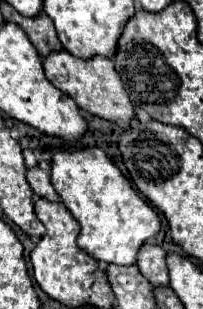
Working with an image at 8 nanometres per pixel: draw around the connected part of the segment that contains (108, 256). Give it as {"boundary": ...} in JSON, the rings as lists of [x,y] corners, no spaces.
{"boundary":[[[98,146],[58,150],[50,166],[54,190],[80,224],[78,246],[92,258],[108,264],[134,264],[138,248],[160,230],[158,212],[150,202],[140,196]]]}

